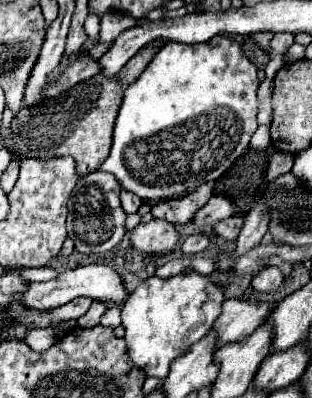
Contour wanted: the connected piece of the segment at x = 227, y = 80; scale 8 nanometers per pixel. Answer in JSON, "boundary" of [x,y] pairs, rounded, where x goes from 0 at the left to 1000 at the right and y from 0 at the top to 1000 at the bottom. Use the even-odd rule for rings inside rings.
{"boundary":[[[689,88],[676,103],[631,108],[631,113],[587,113],[587,108],[567,108],[567,103],[529,103],[516,113],[516,123],[497,133],[497,143],[484,148],[484,158],[471,163],[471,173],[439,193],[433,209],[420,209],[407,219],[388,274],[381,274],[381,289],[375,289],[375,304],[369,304],[356,384],[317,425],[343,430],[343,435],[362,435],[401,480],[420,480],[420,485],[433,485],[439,495],[452,495],[465,505],[561,500],[574,490],[612,485],[644,460],[702,450],[792,379],[804,339],[824,329],[824,224],[830,224],[824,168],[785,143],[785,133],[772,123],[772,108],[760,108],[753,98],[740,98],[728,88]]]}

